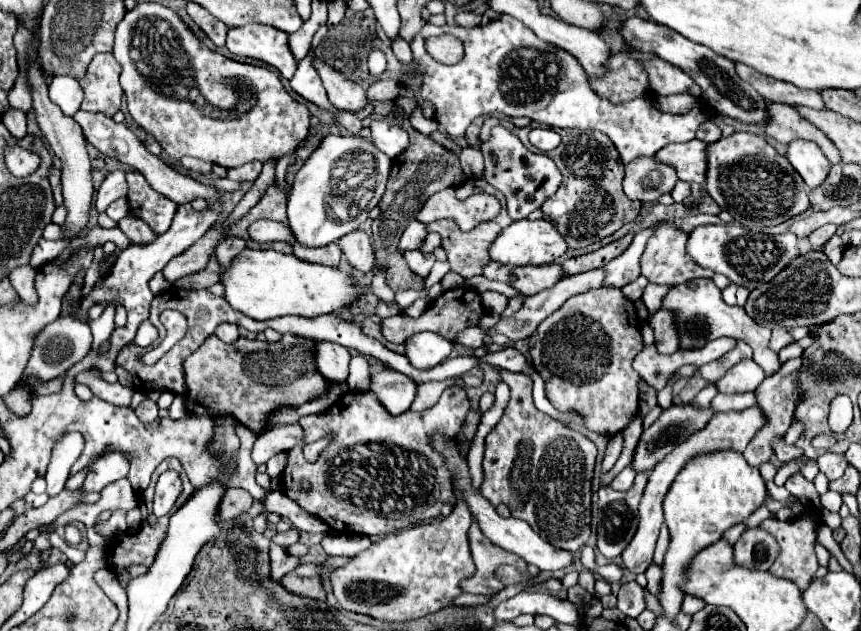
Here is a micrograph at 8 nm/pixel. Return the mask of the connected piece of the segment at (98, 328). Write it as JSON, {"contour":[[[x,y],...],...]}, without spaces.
{"contour":[[[109,304],[102,315],[97,319],[89,319],[89,325],[93,335],[92,349],[98,349],[102,343],[109,339],[112,331],[115,328],[115,304]]]}

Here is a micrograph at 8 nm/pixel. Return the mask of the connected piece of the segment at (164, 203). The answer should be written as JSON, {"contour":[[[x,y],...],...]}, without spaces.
{"contour":[[[137,170],[127,172],[127,182],[129,182],[127,198],[131,212],[145,220],[157,234],[169,230],[171,220],[177,212],[177,204],[167,200],[167,196],[155,192],[145,180],[145,176]]]}

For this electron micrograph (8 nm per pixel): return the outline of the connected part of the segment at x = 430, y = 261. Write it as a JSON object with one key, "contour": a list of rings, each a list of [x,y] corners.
{"contour":[[[407,250],[407,252],[403,252],[403,258],[405,258],[407,266],[409,266],[415,274],[419,274],[419,276],[423,276],[423,278],[427,278],[431,266],[435,264],[435,256],[433,256],[433,254],[423,254],[423,252],[419,252],[419,250]]]}

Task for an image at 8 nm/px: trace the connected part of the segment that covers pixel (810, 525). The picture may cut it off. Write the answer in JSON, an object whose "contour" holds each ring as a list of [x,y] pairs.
{"contour":[[[803,514],[803,516],[797,516],[793,522],[765,520],[759,526],[765,532],[769,532],[771,536],[775,536],[775,540],[779,544],[779,556],[773,562],[773,566],[769,568],[769,572],[773,576],[779,576],[779,578],[795,582],[799,586],[799,590],[803,590],[809,584],[809,580],[813,578],[813,574],[819,568],[819,562],[817,562],[817,556],[815,556],[815,550],[813,550],[813,544],[817,540],[817,526],[819,526],[817,514]]]}

